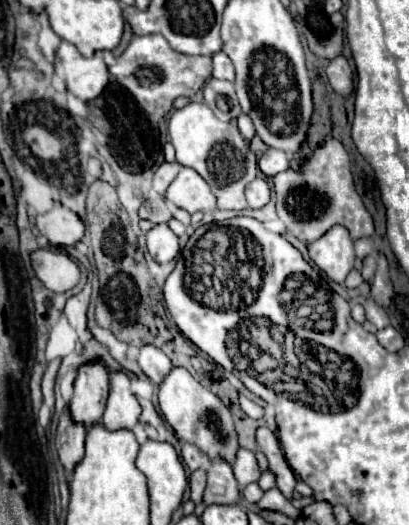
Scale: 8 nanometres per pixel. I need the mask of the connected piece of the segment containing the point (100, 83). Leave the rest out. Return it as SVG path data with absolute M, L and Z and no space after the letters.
M61 42L57 50L55 74L67 84L71 94L85 102L97 98L109 84L109 72L107 64L103 62L103 54L97 52L93 58L85 58L69 42Z

